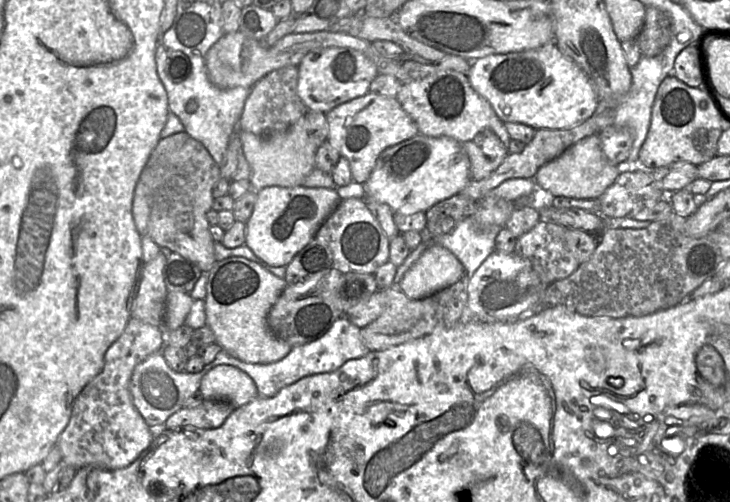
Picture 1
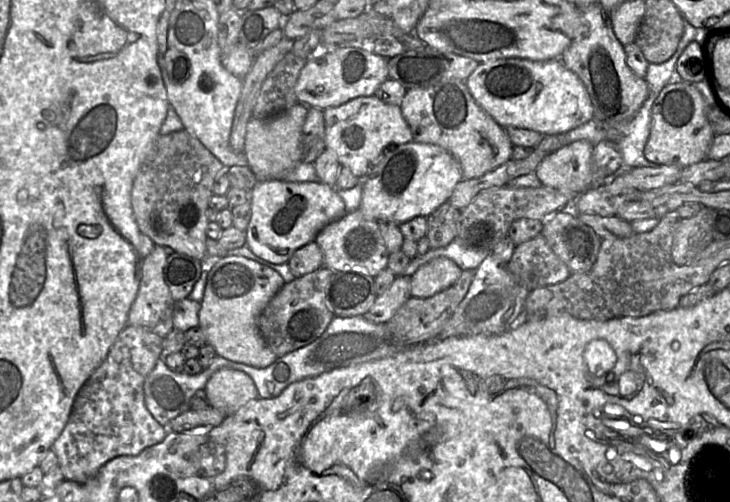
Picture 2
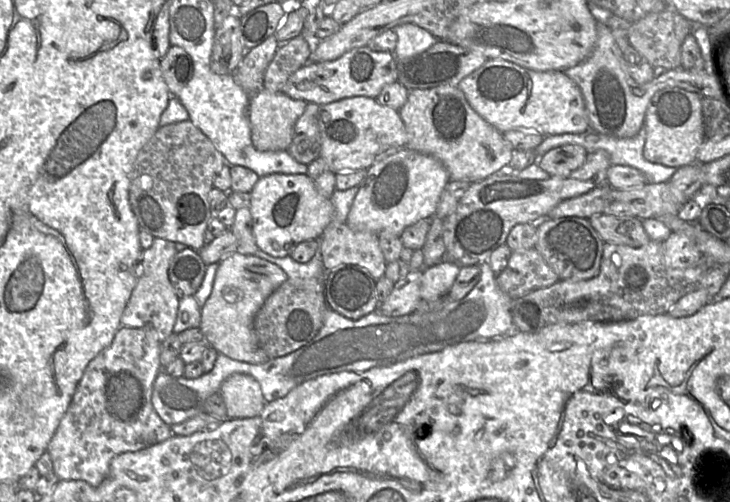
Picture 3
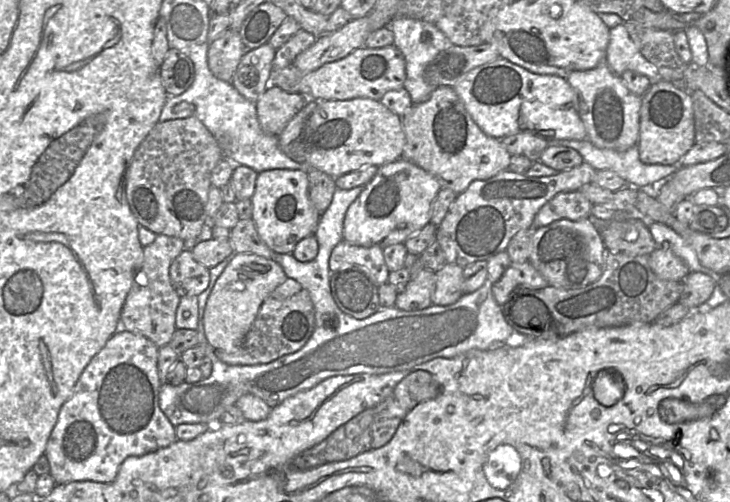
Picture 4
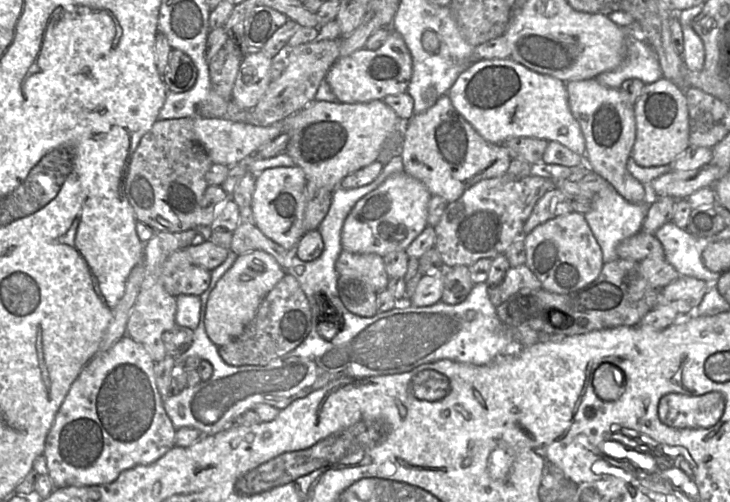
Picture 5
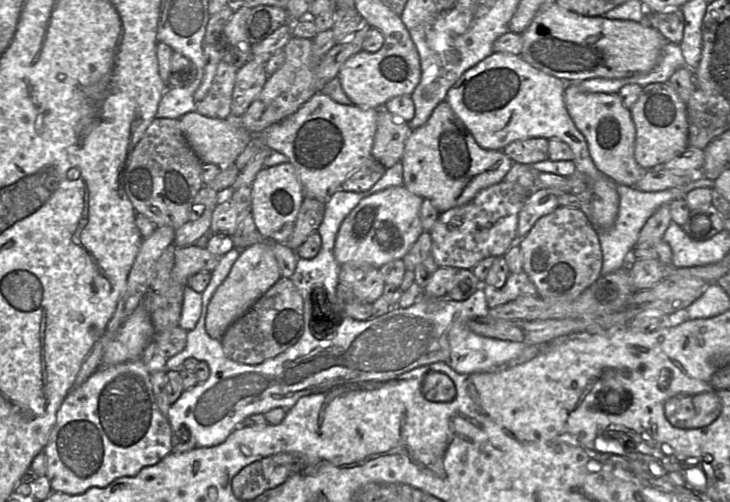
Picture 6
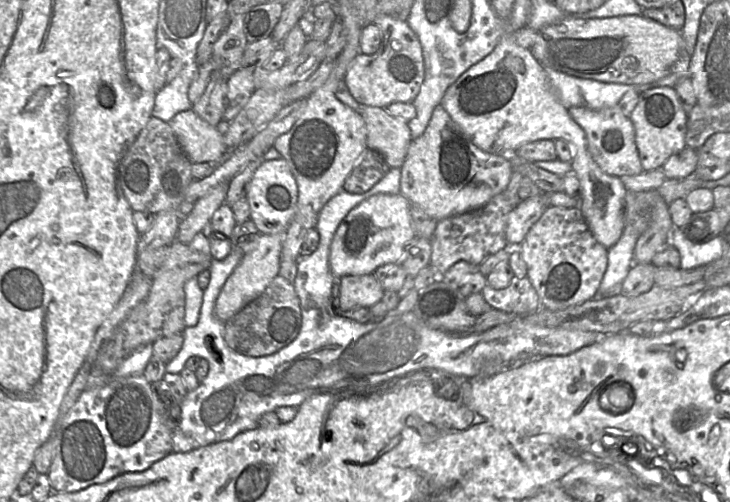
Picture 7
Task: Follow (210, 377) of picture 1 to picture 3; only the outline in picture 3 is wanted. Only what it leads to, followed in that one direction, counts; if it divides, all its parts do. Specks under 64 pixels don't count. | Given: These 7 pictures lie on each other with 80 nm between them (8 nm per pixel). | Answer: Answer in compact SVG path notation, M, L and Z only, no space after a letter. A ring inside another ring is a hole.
M248 374L230 375L218 393L226 406L228 419L255 417L266 405L259 383Z

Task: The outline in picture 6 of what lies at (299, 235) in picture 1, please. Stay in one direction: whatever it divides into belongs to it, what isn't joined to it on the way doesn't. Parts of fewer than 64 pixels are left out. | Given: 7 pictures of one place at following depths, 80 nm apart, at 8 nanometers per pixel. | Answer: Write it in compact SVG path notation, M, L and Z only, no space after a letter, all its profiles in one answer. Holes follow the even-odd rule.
M290 162L262 167L251 184L251 214L257 230L267 239L286 243L305 198L302 184Z

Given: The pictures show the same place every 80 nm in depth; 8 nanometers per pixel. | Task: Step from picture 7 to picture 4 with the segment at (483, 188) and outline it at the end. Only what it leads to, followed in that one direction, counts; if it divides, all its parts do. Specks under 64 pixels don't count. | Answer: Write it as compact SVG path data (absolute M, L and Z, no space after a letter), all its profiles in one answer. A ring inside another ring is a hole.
M439 86L429 99L413 104L402 116L406 143L402 158L414 163L457 195L476 180L487 180L509 168L511 154L501 140L485 134L473 121L453 87Z

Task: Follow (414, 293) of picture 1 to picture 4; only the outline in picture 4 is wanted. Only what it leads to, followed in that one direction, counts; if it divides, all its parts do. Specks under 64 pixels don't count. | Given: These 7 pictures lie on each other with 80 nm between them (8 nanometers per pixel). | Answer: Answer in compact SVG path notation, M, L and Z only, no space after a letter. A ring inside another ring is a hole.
M446 263L436 272L432 304L450 305L455 303L464 294L463 268L456 264Z

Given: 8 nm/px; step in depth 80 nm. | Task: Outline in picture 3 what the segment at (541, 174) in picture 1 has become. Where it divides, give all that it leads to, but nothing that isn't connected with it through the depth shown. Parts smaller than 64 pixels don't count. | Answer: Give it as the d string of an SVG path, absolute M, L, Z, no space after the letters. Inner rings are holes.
M566 144L553 148L539 157L537 164L551 176L568 176L580 168L587 156L579 145Z

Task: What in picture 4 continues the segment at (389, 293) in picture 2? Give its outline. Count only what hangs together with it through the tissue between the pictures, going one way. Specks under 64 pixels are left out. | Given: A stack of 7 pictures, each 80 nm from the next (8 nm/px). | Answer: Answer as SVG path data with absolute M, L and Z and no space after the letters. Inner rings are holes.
M423 269L401 292L398 292L394 307L405 311L429 307L432 305L435 282L436 272Z

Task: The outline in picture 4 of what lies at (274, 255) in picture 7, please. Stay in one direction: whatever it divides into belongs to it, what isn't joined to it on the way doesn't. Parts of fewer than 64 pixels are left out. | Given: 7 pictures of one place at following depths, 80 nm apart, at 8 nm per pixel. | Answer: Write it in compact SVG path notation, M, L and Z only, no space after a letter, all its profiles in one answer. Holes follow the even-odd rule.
M234 253L207 299L203 316L204 333L207 342L215 350L223 350L233 354L240 350L245 336L249 332L264 300L288 277L283 268L275 261L254 253Z

